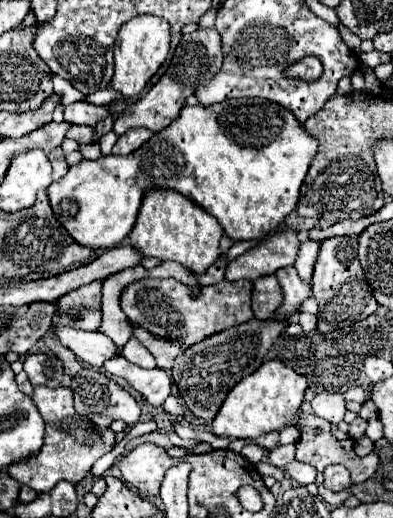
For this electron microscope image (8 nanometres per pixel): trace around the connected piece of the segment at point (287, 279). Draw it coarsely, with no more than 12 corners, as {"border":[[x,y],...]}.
{"border":[[295,266],[275,272],[285,302],[281,320],[299,312],[311,286],[297,278]]}

